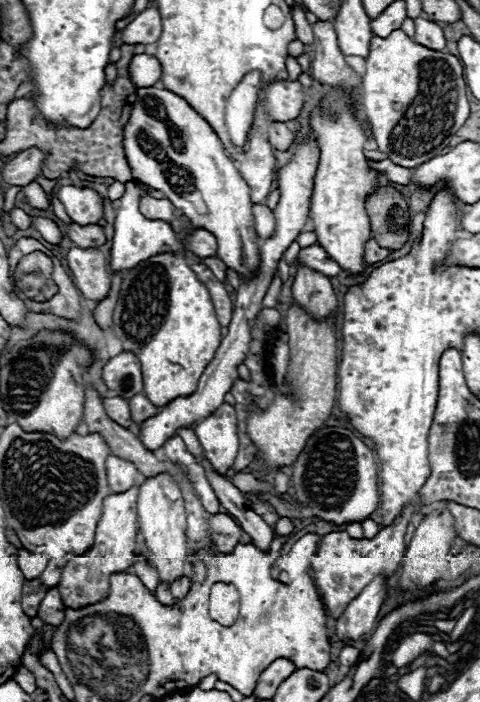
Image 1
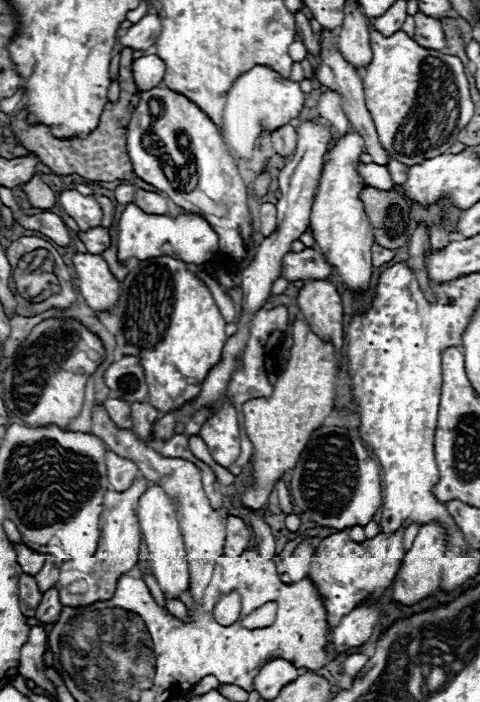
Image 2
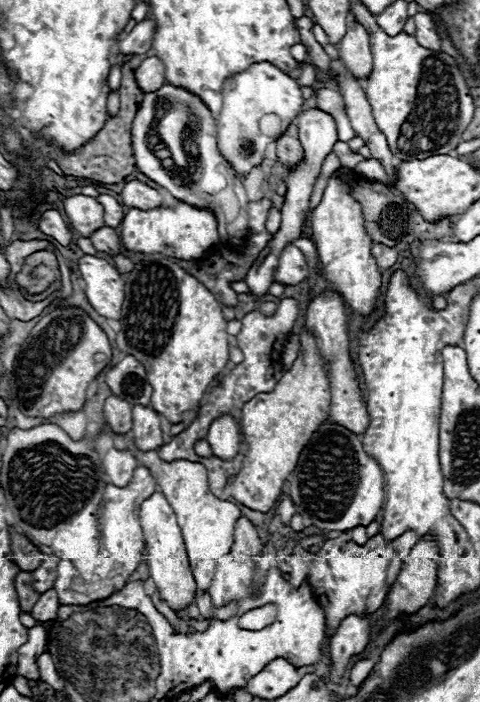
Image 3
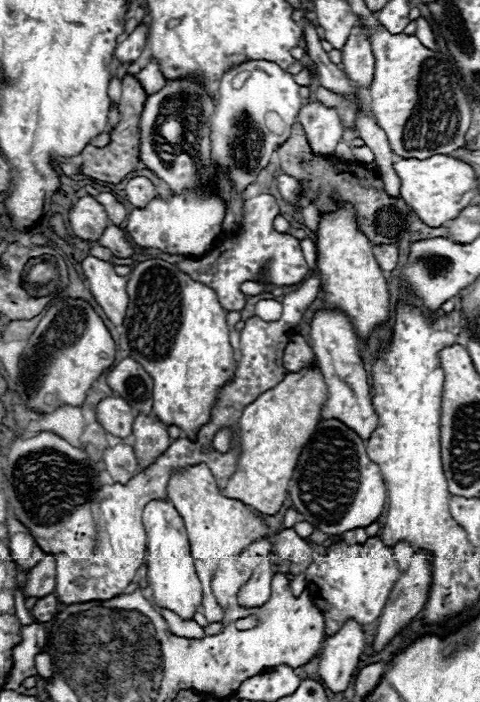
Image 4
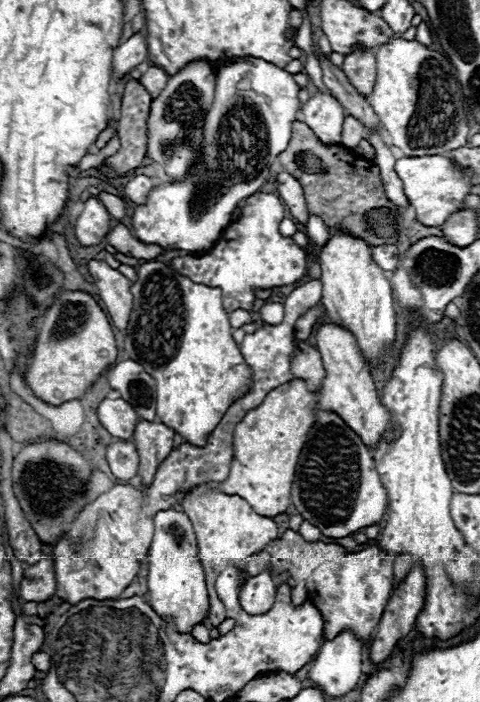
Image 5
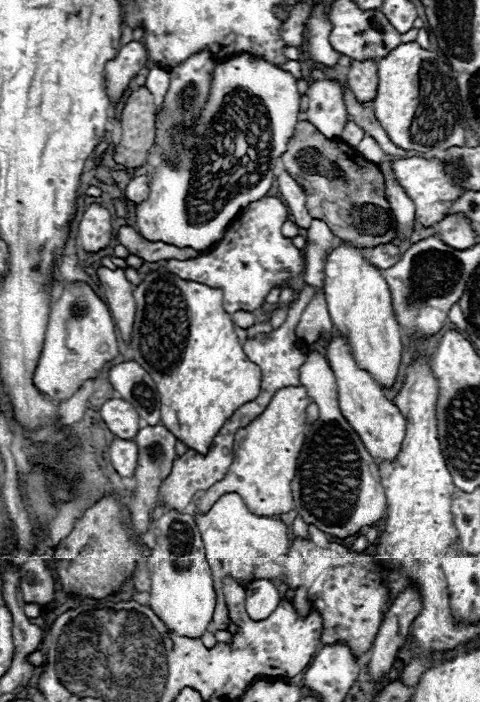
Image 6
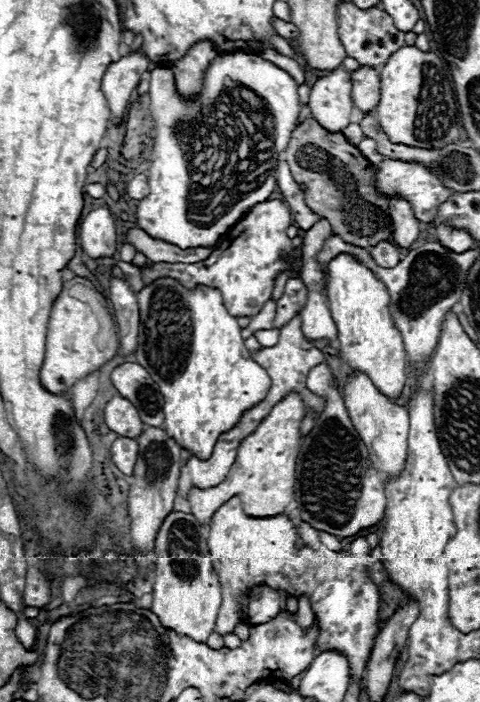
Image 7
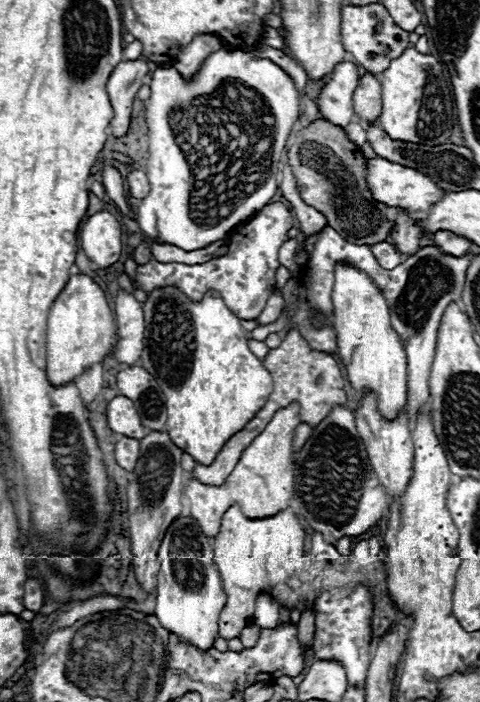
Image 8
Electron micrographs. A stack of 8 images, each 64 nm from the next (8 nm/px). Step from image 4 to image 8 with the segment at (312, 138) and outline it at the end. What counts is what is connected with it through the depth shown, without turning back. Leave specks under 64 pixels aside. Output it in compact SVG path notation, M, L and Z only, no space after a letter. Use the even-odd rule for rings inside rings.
M340 62L330 74L330 82L326 82L318 94L318 114L334 126L348 126L354 114L352 94L358 86L358 72L352 62Z

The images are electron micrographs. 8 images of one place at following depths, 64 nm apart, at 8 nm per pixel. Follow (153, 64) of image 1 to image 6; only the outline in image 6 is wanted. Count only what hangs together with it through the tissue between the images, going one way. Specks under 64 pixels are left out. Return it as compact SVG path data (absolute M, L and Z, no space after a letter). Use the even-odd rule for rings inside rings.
M158 66L150 68L150 72L148 72L148 76L146 76L146 88L148 88L150 94L154 96L156 106L162 104L164 94L166 94L166 90L168 90L168 84L170 84L170 72L168 72L168 70L158 68Z

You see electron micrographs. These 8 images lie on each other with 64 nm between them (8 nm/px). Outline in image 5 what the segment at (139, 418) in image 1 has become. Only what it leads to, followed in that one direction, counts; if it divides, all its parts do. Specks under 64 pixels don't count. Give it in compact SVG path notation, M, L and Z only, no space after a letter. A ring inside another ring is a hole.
M140 420L134 428L132 442L138 452L138 476L142 478L144 484L152 482L156 466L170 454L174 448L174 432L164 426L162 422L148 422Z

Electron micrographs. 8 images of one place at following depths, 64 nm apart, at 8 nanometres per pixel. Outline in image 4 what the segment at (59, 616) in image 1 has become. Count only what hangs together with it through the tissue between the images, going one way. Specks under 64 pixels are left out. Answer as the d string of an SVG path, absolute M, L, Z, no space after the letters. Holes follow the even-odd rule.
M48 594L44 598L40 598L36 602L36 606L32 608L32 616L38 620L38 622L48 622L56 616L56 610L58 610L58 598L54 594Z

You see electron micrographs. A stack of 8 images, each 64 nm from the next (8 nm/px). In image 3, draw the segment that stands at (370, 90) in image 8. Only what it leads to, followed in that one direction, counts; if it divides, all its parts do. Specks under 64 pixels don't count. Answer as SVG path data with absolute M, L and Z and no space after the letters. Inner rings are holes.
M348 14L346 34L338 42L338 52L344 66L356 76L366 78L372 70L372 50L370 50L370 36L362 24L356 22L354 14Z

